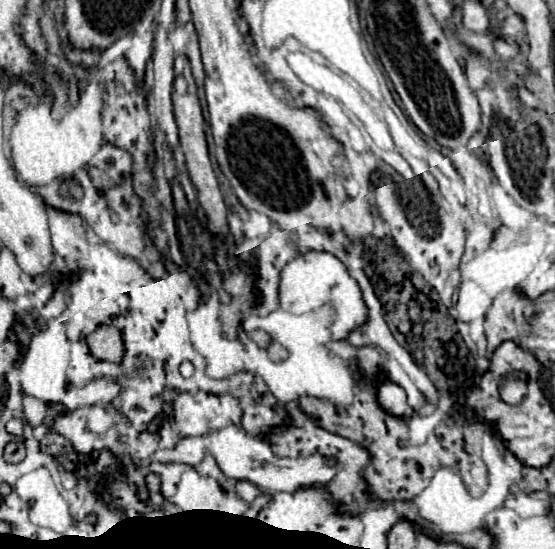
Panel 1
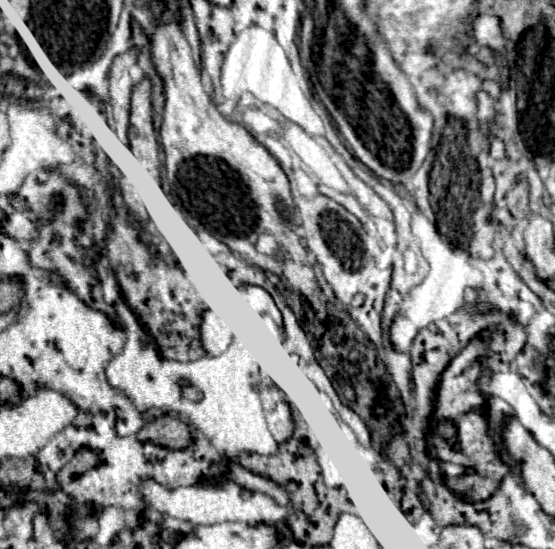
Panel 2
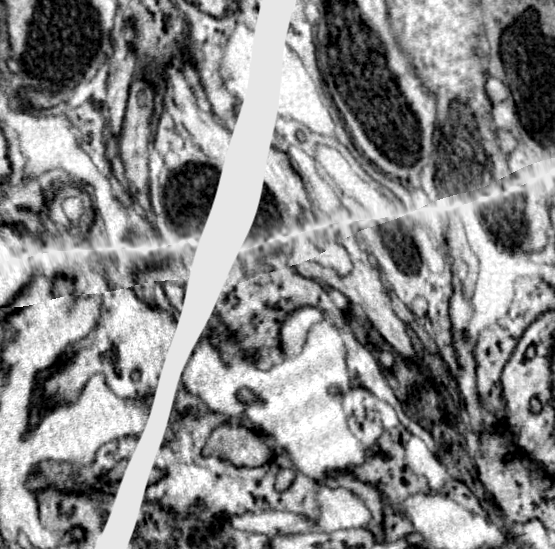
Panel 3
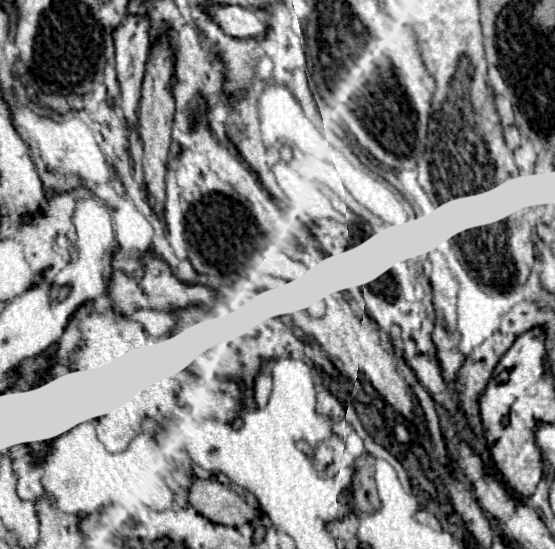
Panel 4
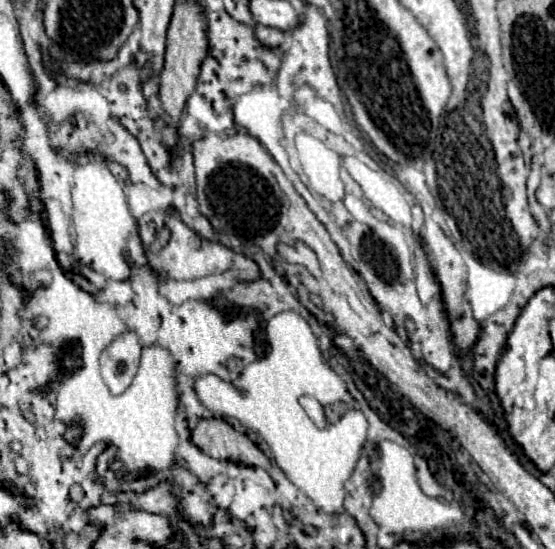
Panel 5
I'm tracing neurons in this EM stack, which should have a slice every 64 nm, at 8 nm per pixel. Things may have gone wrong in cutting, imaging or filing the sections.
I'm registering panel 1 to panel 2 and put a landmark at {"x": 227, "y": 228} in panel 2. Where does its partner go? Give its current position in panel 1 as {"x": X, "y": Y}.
{"x": 280, "y": 202}

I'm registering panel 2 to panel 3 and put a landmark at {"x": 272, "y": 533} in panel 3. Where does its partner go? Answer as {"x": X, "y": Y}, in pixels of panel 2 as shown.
{"x": 200, "y": 516}

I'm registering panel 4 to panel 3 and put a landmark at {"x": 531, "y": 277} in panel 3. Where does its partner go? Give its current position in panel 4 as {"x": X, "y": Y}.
{"x": 509, "y": 307}

